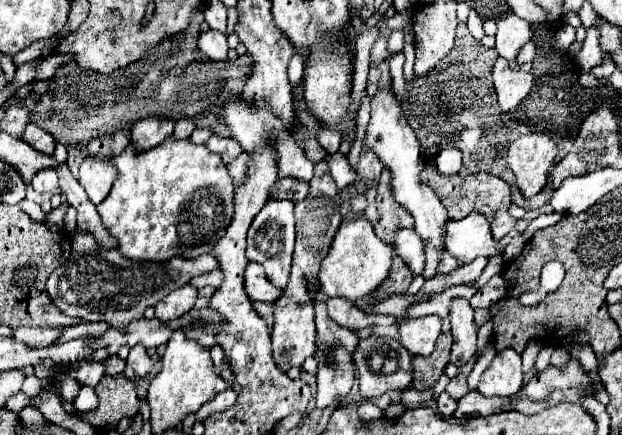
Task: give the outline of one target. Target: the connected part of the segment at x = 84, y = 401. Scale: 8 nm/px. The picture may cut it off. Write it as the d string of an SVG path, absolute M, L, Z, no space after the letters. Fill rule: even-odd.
M81 385L81 389L79 389L79 393L77 393L77 397L75 397L73 403L75 403L75 409L77 409L77 411L87 413L87 411L95 409L95 405L97 405L99 401L97 401L97 397L95 397L93 387L89 387L89 385Z

